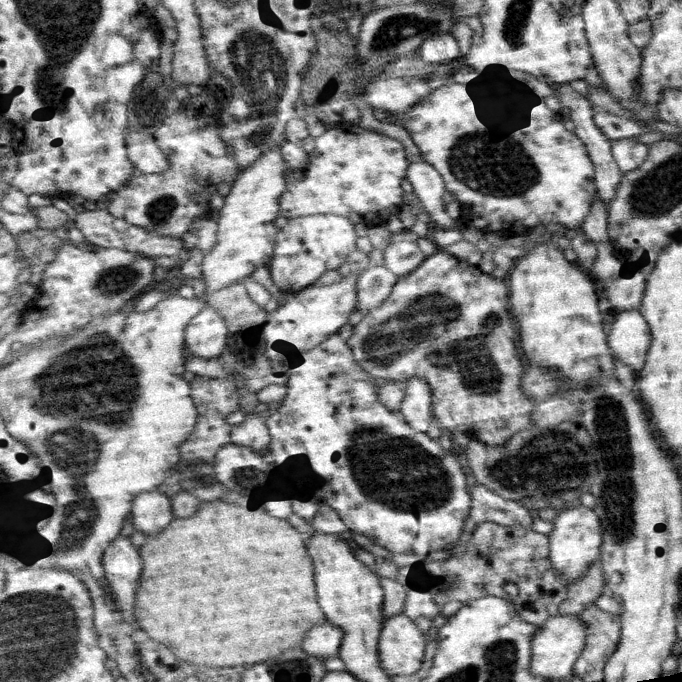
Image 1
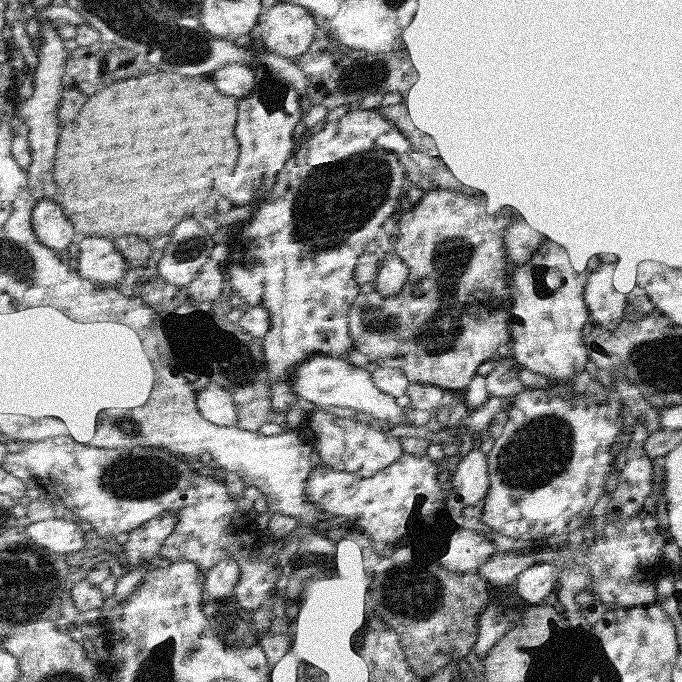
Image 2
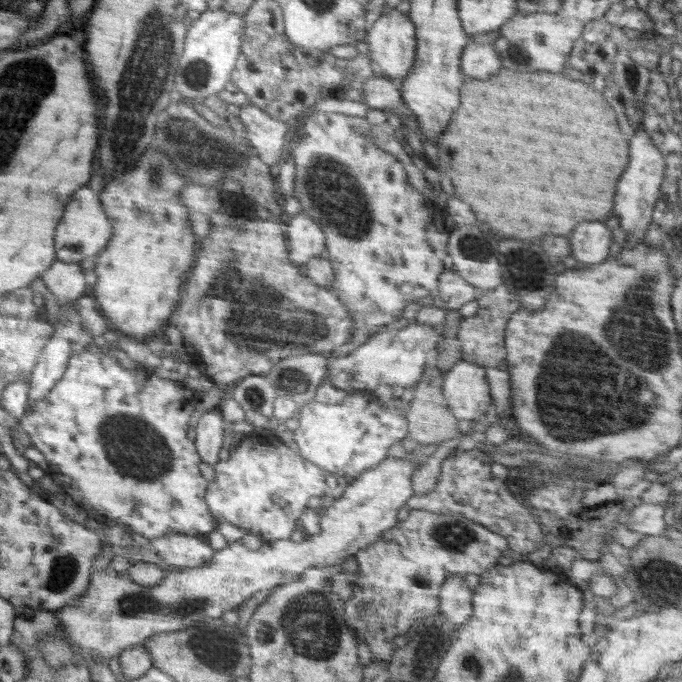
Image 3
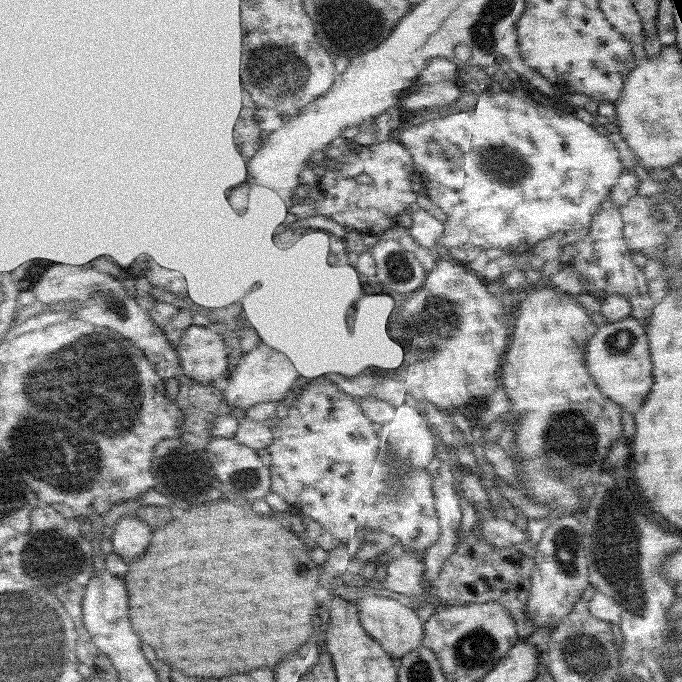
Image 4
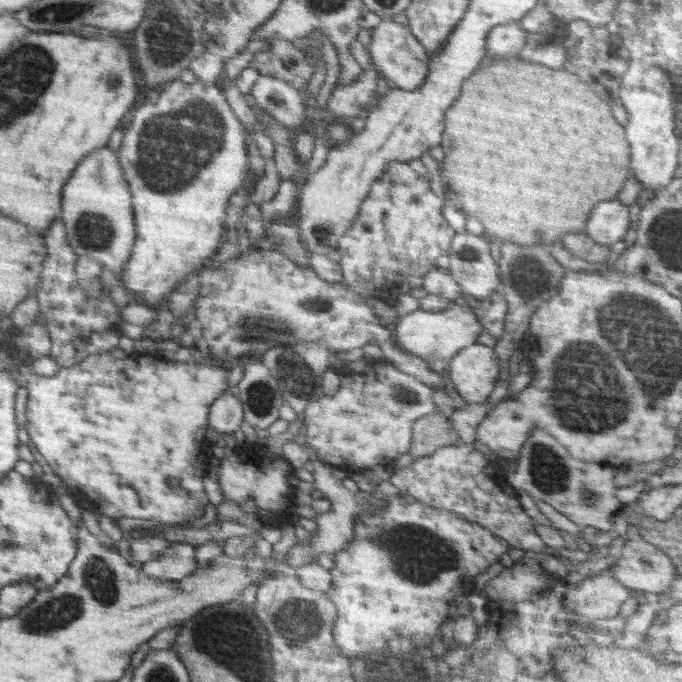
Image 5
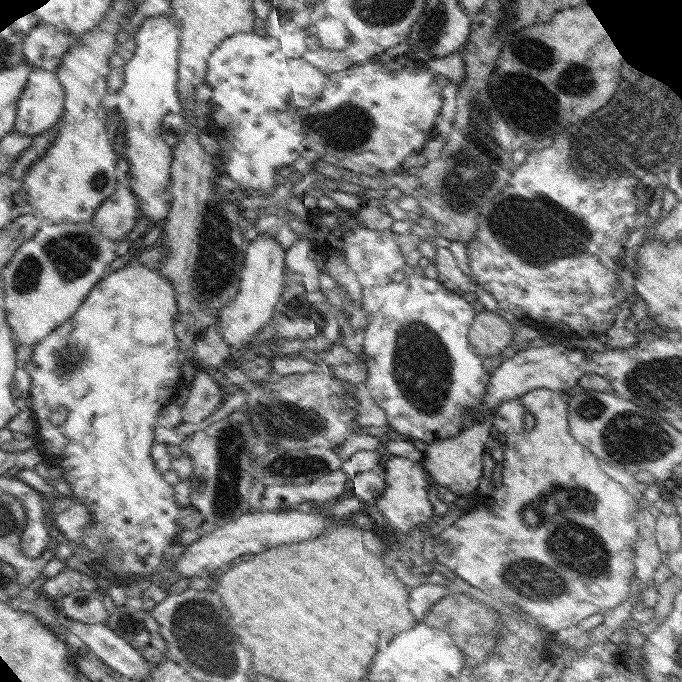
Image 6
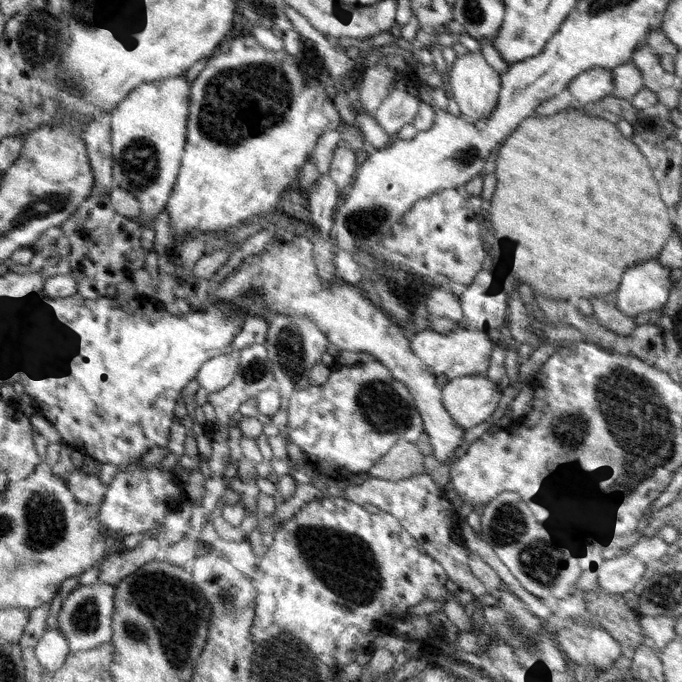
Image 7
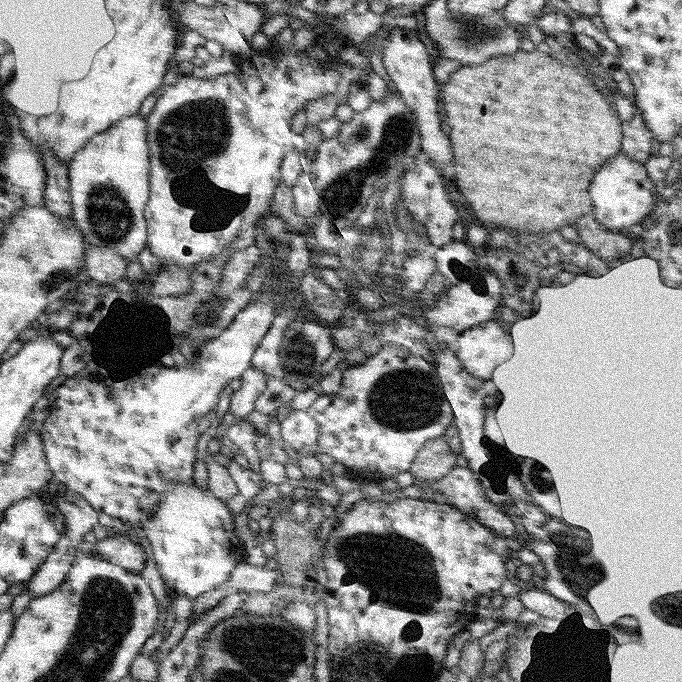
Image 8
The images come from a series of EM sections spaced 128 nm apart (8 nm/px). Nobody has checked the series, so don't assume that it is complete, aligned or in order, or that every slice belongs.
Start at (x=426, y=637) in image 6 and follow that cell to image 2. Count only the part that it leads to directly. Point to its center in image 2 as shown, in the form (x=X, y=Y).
(x=96, y=260)

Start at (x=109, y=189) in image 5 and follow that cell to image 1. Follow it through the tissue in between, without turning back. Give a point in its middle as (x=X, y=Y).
(x=628, y=341)

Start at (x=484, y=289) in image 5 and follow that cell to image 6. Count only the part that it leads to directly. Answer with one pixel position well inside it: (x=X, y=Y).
(x=366, y=487)

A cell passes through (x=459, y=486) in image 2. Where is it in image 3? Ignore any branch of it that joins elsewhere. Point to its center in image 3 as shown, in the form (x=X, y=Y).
(x=210, y=436)

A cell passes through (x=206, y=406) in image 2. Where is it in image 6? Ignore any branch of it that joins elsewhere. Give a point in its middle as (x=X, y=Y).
(x=457, y=464)

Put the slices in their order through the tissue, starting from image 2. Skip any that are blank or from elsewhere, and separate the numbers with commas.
2, 1, 3, 4, 5, 7, 8, 6

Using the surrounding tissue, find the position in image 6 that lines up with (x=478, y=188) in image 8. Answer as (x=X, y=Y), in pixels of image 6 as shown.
(x=321, y=536)

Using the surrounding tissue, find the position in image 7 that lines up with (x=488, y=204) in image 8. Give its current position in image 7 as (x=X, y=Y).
(x=522, y=255)

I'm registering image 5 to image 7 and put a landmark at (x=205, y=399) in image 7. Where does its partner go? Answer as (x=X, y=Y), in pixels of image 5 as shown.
(x=225, y=432)

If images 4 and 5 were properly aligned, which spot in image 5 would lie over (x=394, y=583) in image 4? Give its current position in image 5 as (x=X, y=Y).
(x=378, y=88)

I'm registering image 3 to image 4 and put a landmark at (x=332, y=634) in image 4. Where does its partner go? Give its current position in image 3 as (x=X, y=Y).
(x=454, y=61)

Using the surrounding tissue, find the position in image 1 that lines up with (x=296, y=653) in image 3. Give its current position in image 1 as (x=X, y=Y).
(x=268, y=34)

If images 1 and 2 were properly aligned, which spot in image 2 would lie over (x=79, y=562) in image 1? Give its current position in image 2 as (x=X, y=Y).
(x=5, y=232)

